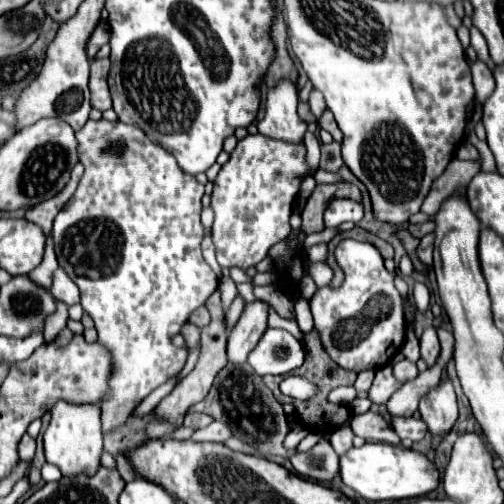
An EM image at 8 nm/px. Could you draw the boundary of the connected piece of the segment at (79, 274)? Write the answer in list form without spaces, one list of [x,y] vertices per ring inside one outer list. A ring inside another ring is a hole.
[[[106,119],[100,121],[88,121],[78,133],[78,155],[80,155],[80,163],[86,167],[80,185],[76,189],[76,193],[72,195],[72,201],[68,201],[68,205],[64,205],[60,209],[60,213],[54,219],[54,229],[52,229],[52,237],[54,237],[54,245],[56,245],[56,255],[58,255],[58,263],[60,267],[66,269],[66,273],[70,275],[70,279],[78,285],[80,289],[80,303],[84,307],[86,313],[90,313],[90,317],[96,323],[98,329],[98,341],[110,349],[112,353],[112,379],[110,379],[110,393],[102,399],[102,423],[104,423],[104,431],[112,431],[114,427],[118,427],[120,423],[126,421],[126,417],[130,415],[130,411],[146,397],[150,395],[152,389],[156,389],[158,385],[162,385],[164,381],[168,381],[172,375],[180,373],[184,363],[186,363],[186,349],[174,347],[170,337],[180,333],[180,327],[188,321],[188,315],[202,307],[206,303],[206,299],[218,289],[218,277],[212,271],[212,267],[204,261],[202,251],[200,251],[200,243],[204,237],[204,225],[200,223],[200,209],[202,209],[202,195],[204,195],[204,185],[198,183],[192,175],[184,173],[176,159],[162,149],[160,145],[148,141],[148,137],[144,137],[144,133],[132,125],[126,125],[122,121],[118,123],[110,123]]]

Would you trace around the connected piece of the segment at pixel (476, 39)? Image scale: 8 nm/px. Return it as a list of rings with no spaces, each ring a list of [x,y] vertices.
[[[472,27],[472,29],[470,29],[470,37],[472,37],[472,47],[474,47],[474,51],[476,51],[478,59],[480,59],[480,61],[484,61],[490,69],[494,69],[494,67],[496,67],[496,63],[490,59],[490,53],[488,53],[488,47],[486,47],[486,43],[484,43],[482,33],[480,33],[476,27]]]

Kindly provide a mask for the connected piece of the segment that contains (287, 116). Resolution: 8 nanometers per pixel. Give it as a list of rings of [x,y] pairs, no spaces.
[[[282,81],[274,89],[268,91],[266,99],[266,115],[258,123],[258,131],[266,137],[288,141],[288,143],[302,143],[304,139],[304,121],[296,113],[298,93],[292,81]]]

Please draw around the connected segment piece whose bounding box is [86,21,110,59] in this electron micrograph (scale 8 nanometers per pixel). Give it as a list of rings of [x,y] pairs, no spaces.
[[[102,21],[102,23],[96,27],[96,31],[92,33],[90,41],[88,41],[88,49],[86,49],[88,57],[94,59],[94,55],[98,53],[98,49],[100,49],[102,45],[106,45],[108,41],[110,41],[110,25]]]

